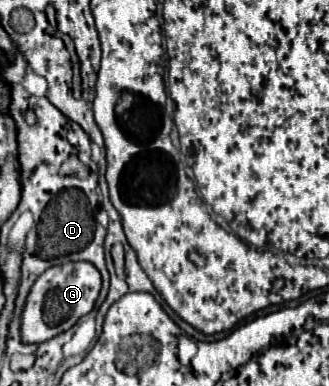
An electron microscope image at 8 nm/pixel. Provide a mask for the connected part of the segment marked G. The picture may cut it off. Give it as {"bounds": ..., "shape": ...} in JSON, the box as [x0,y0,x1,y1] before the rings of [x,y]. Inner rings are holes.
{"bounds":[21,262,101,342],"shape":[[[67,262],[61,266],[51,266],[43,272],[31,288],[27,306],[23,312],[21,338],[23,342],[45,342],[65,330],[69,330],[81,316],[89,314],[101,290],[101,274],[93,264],[87,262]]]}

